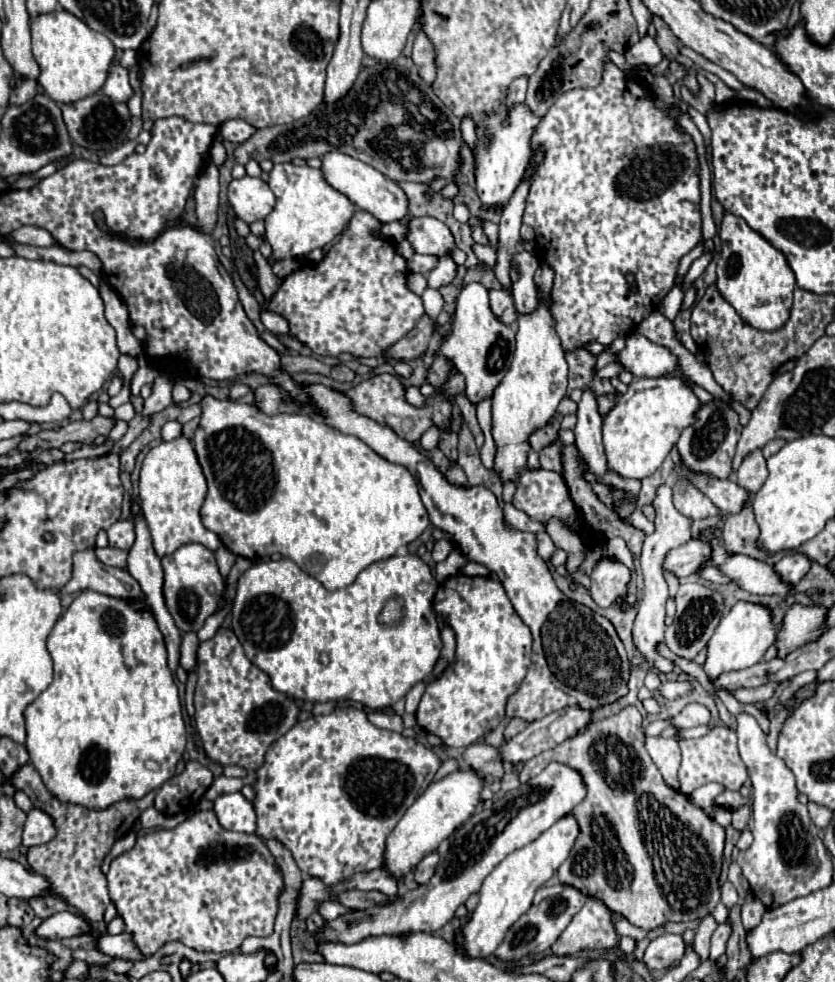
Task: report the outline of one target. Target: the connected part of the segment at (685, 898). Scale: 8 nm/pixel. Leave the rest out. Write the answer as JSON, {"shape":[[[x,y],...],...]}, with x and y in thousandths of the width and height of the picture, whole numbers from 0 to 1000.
{"shape":[[[751,719],[744,725],[713,735],[701,747],[677,754],[667,762],[636,772],[626,778],[622,792],[624,796],[631,796],[660,776],[677,778],[696,788],[703,811],[681,827],[693,839],[693,851],[681,874],[669,882],[667,892],[672,900],[686,902],[701,912],[717,914],[729,927],[749,933],[758,943],[782,947],[801,937],[823,939],[844,935],[854,929],[863,910],[861,890],[868,845],[837,821],[828,819],[825,811],[794,796],[794,790],[775,768],[770,754],[768,727],[760,719]]]}

